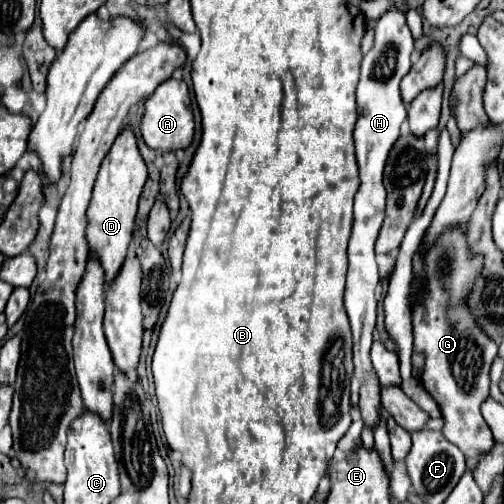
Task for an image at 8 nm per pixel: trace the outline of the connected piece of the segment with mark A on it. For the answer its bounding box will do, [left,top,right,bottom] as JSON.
[140,79,194,151]

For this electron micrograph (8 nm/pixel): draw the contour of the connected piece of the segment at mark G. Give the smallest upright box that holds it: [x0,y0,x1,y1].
[412,229,498,471]

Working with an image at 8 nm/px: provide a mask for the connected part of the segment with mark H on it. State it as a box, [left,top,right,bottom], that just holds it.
[344,7,414,429]

